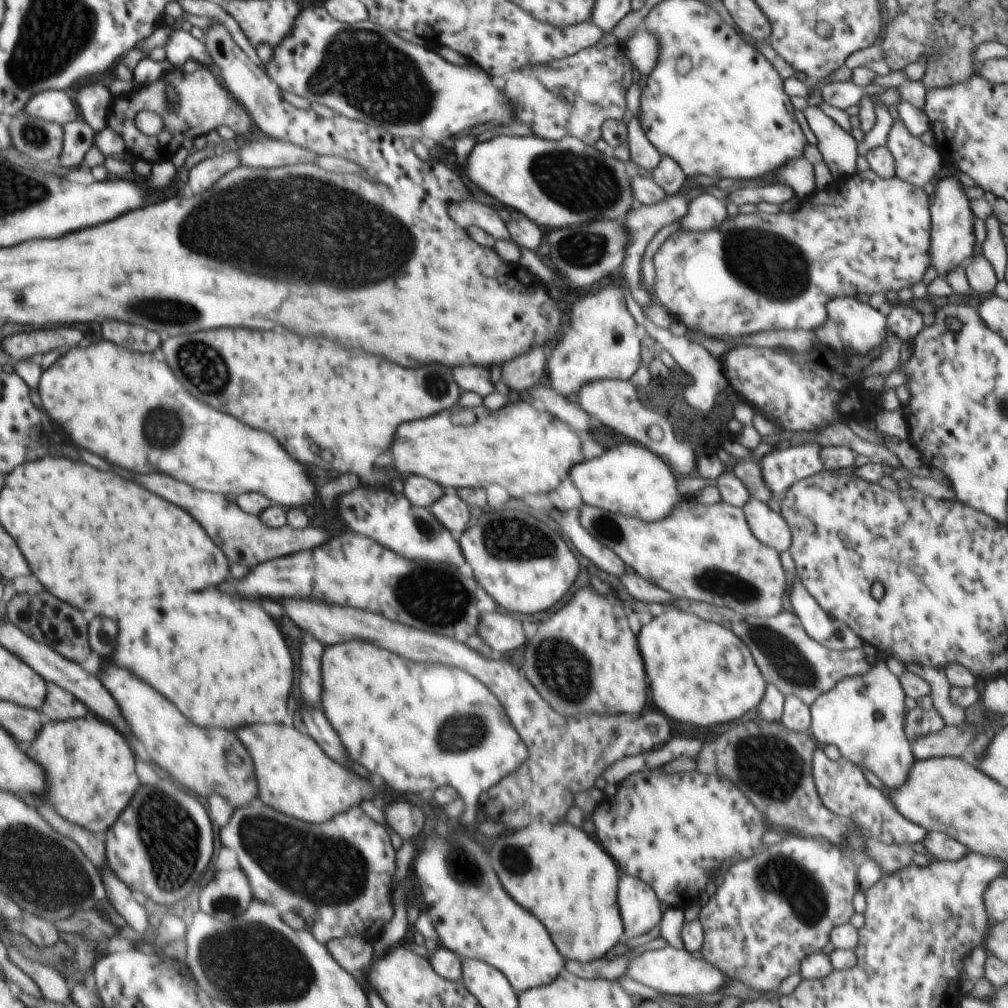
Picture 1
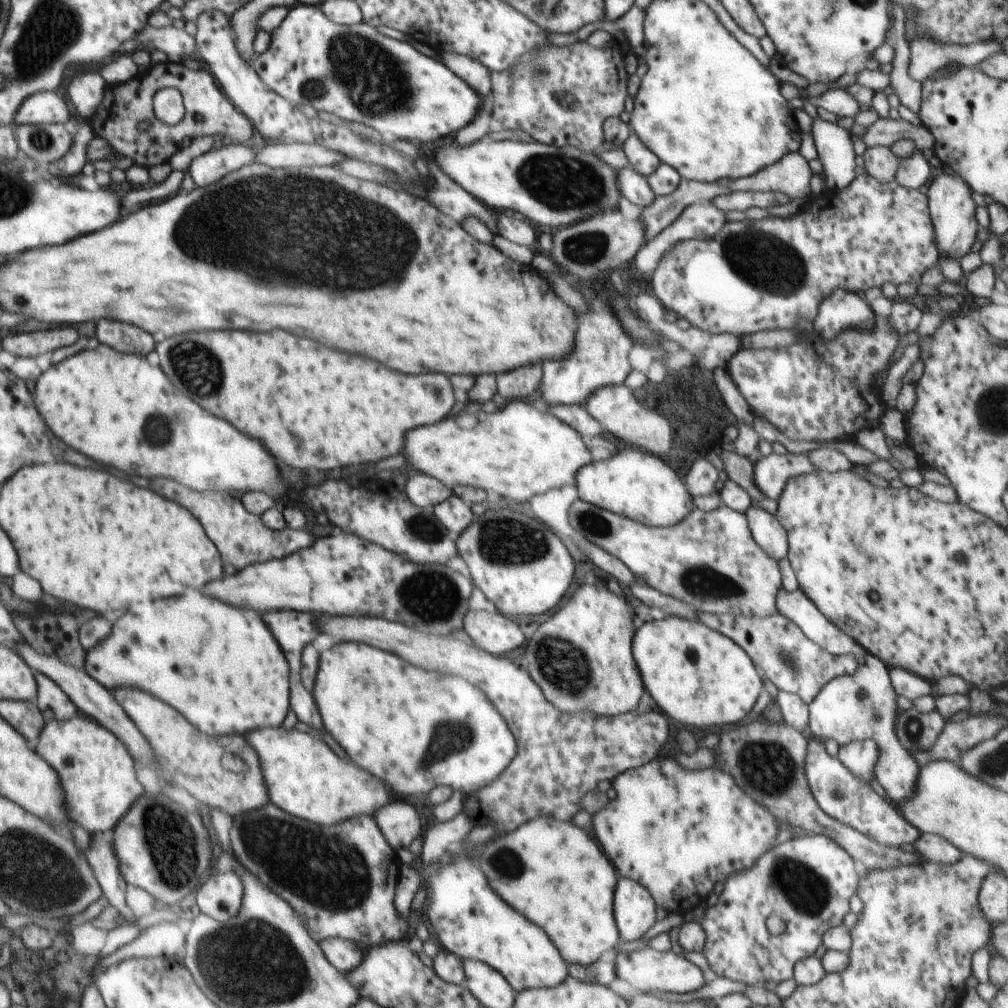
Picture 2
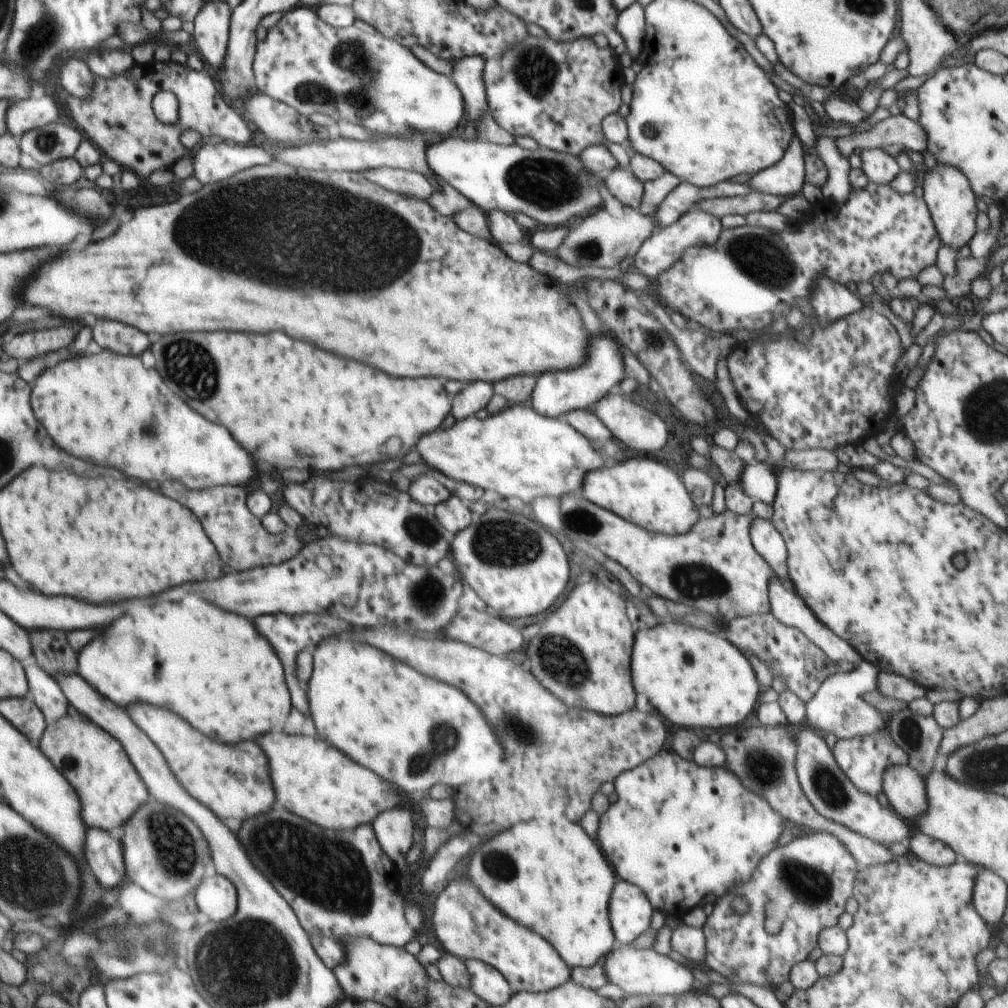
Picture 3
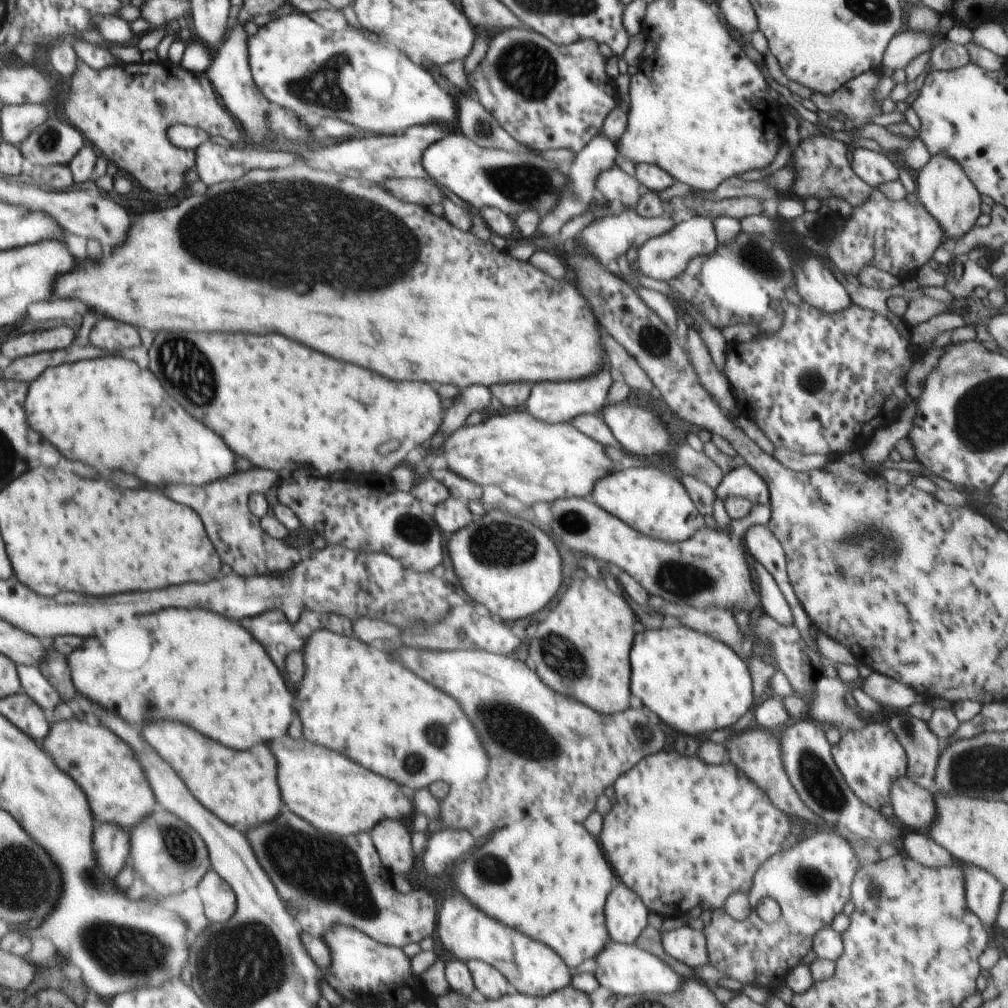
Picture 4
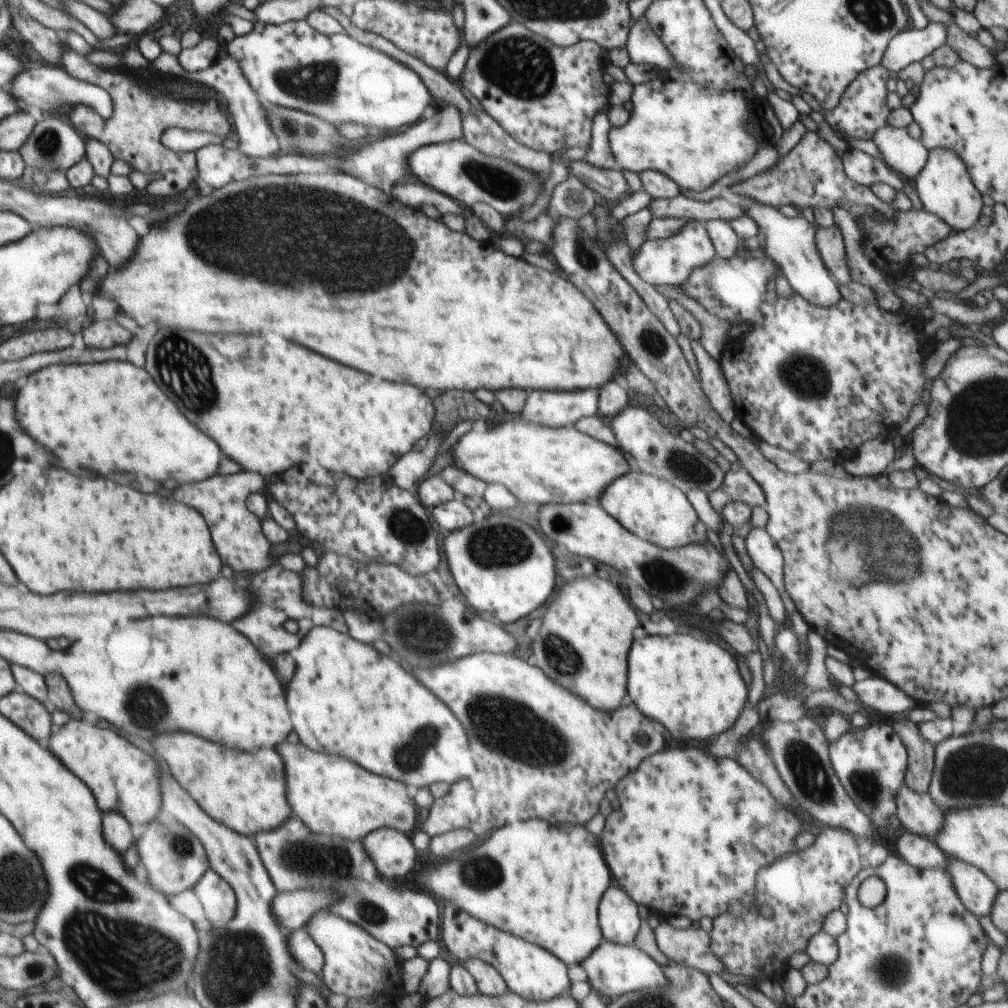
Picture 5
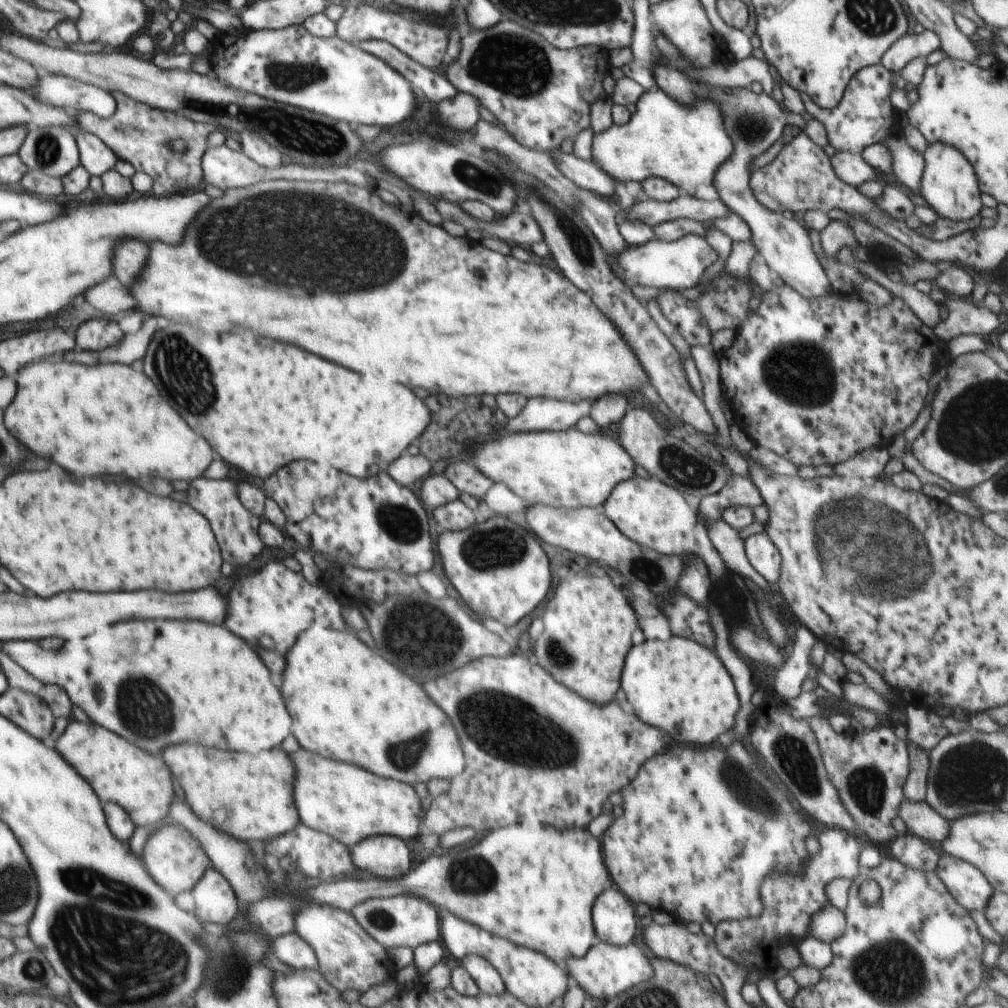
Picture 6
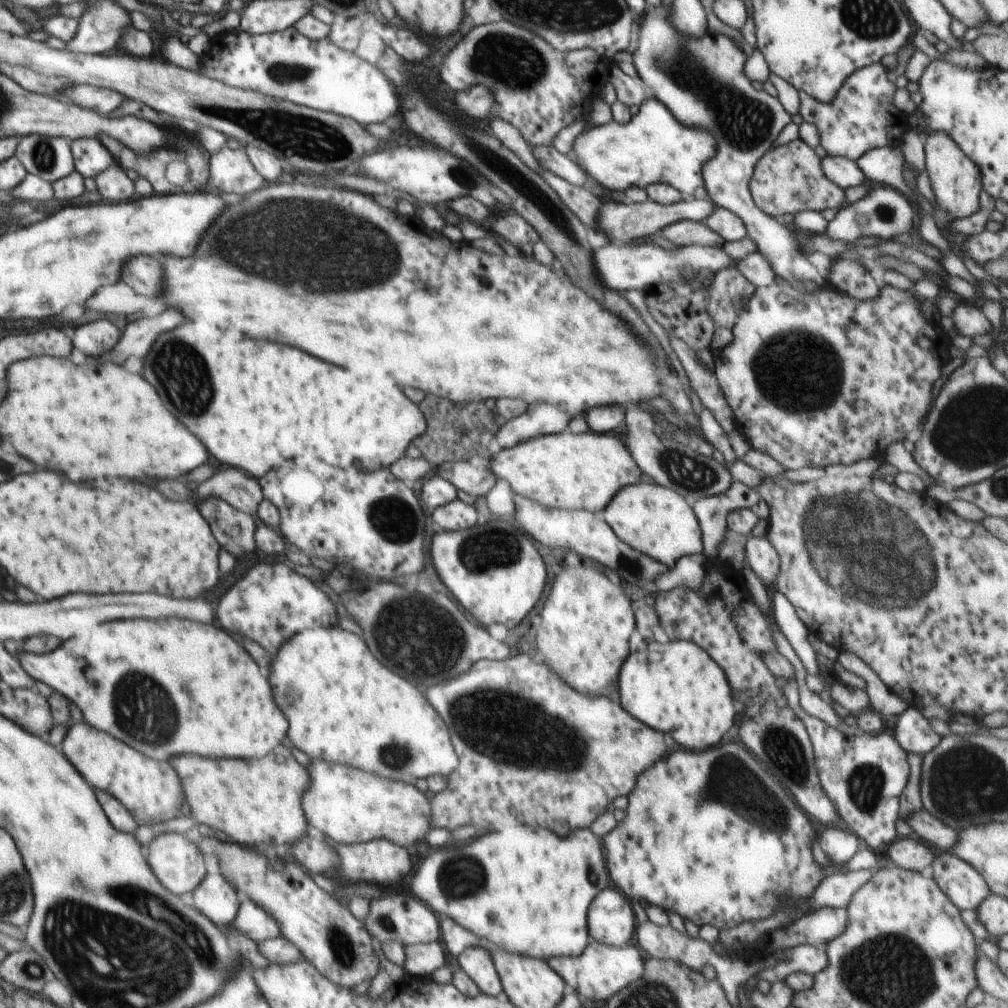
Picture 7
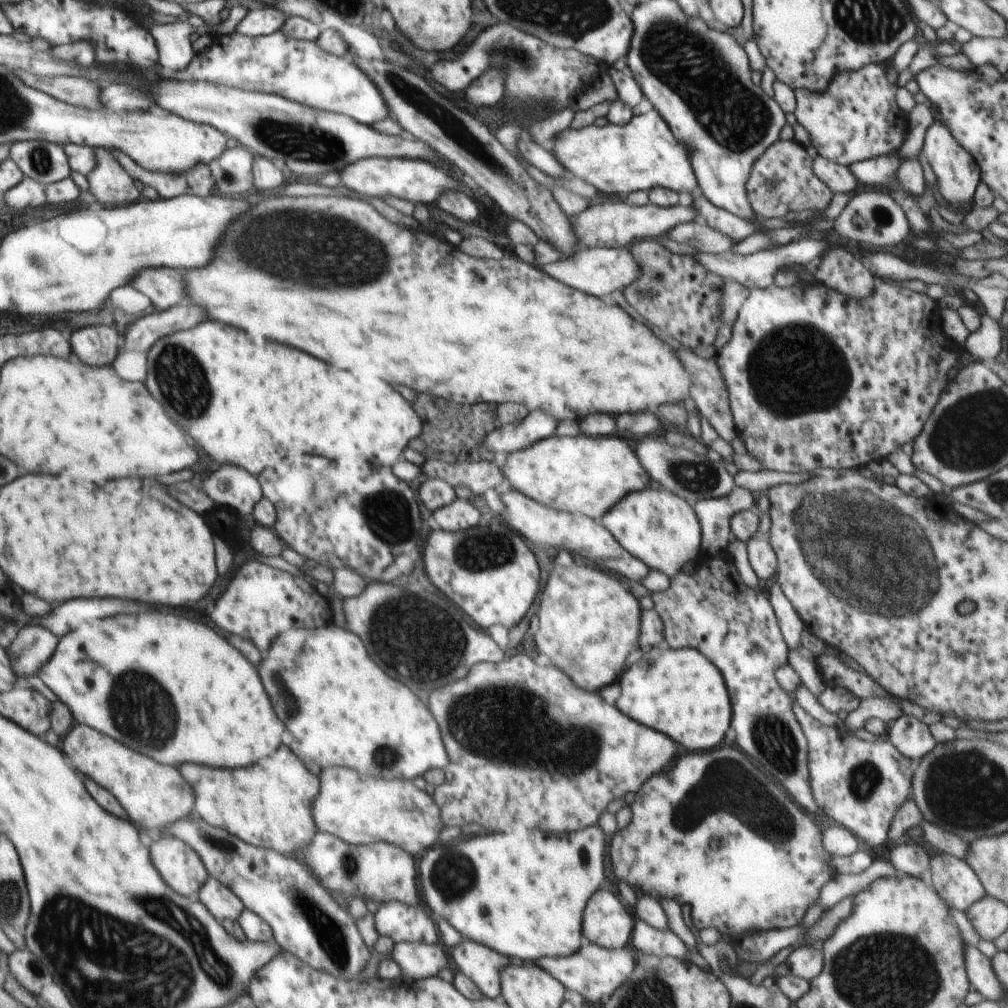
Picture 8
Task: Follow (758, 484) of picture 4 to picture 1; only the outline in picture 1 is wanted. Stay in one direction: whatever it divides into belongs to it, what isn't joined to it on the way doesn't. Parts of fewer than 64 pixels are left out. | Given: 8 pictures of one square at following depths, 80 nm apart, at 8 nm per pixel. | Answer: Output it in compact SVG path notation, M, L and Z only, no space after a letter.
M818 443L804 444L773 450L761 457L761 475L770 495L782 500L791 484L824 470L821 448Z

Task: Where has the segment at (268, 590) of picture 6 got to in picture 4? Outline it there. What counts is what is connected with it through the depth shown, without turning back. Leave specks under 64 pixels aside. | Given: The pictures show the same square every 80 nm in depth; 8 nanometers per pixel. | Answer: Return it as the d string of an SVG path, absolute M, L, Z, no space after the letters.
M274 608L274 610L268 610L268 612L262 612L258 616L252 616L252 618L246 618L246 620L240 620L240 624L264 646L264 650L268 652L268 656L272 658L272 662L276 662L276 666L280 666L280 672L284 674L284 658L292 652L292 650L302 650L304 642L311 637L311 634L318 629L328 629L336 634L342 634L344 636L354 636L352 621L341 614L318 614L316 611L302 611L296 624L290 624L284 616L284 612L280 608Z

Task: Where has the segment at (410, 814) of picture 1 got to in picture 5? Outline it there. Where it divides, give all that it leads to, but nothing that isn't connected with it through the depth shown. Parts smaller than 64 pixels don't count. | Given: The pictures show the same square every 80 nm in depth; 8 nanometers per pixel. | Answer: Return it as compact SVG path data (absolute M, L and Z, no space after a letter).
M382 827L363 838L364 850L381 876L404 878L416 864L412 836Z

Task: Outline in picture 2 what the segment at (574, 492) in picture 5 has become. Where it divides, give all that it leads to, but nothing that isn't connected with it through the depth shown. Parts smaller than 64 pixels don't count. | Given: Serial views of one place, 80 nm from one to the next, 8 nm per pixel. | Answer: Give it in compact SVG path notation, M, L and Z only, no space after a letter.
M510 401L494 413L485 414L479 411L476 416L478 425L474 428L460 428L456 424L456 418L450 416L446 416L437 424L420 426L408 432L408 442L402 453L417 472L439 479L446 487L472 486L476 489L484 488L486 492L510 488L506 494L510 494L514 502L522 503L529 501L528 498L536 494L542 495L564 486L575 486L578 470L593 462L581 435L556 416L543 410L535 401Z

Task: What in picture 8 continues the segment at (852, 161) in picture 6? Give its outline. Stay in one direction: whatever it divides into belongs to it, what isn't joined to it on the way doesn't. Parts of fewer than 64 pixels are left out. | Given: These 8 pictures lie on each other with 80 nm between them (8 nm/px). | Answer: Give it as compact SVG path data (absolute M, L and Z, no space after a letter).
M820 155L814 156L812 170L833 194L847 194L854 192L858 181L854 178L849 167L836 164Z

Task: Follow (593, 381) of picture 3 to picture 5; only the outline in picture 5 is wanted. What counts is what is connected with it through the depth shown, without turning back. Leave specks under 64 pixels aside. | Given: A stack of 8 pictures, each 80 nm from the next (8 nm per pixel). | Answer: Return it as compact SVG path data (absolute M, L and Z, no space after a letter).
M598 389L529 392L520 412L523 420L550 428L572 427L578 419L597 414Z

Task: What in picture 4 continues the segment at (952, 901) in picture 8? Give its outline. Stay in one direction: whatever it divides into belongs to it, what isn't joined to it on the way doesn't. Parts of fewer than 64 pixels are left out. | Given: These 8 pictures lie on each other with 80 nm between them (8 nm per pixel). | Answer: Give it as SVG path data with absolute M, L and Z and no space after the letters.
M974 865L963 868L965 899L967 907L988 928L994 926L1005 888L987 870Z

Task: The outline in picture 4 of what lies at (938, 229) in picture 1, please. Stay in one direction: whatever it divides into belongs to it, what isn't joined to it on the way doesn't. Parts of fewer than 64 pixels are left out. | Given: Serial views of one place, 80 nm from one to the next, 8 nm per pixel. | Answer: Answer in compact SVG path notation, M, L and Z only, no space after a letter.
M944 153L931 155L928 164L919 170L915 180L918 182L918 200L940 223L946 238L961 237L977 224L981 213L980 204L984 198L964 173L960 163L952 157Z

